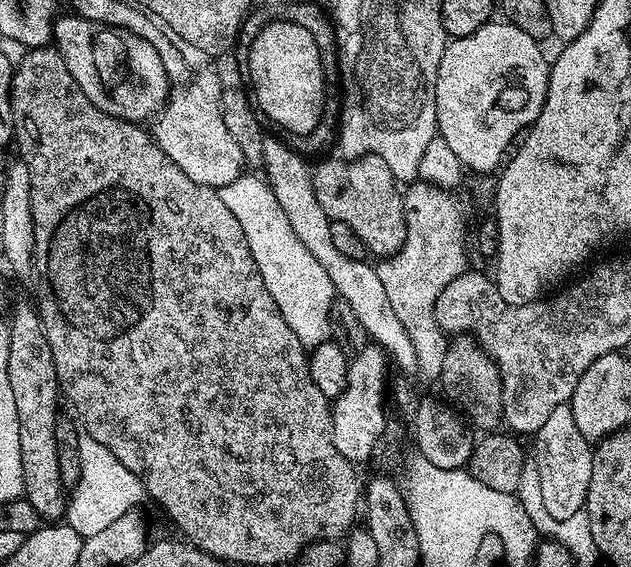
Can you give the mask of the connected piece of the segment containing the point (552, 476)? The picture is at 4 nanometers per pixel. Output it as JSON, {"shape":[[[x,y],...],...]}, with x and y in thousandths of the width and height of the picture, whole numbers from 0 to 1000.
{"shape":[[[905,713],[886,714],[872,725],[872,739],[846,765],[849,801],[846,811],[859,852],[859,887],[878,915],[903,915],[903,908],[927,896],[935,859],[940,787],[916,760],[910,746],[910,725]]]}

